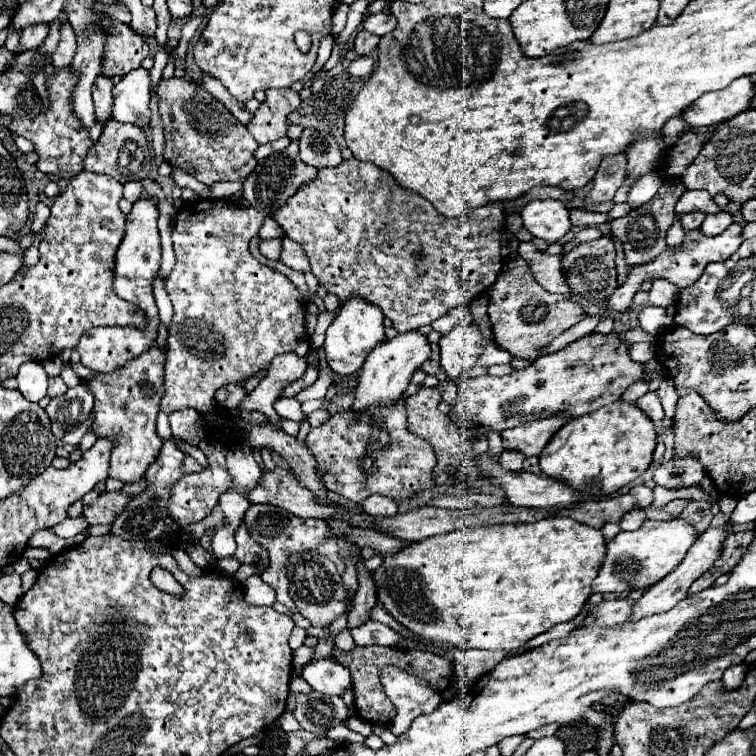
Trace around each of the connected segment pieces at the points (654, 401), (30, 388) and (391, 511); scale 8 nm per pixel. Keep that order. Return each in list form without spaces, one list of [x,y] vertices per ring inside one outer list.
[[[648,392],[648,394],[644,394],[642,398],[638,398],[638,400],[636,400],[636,406],[638,406],[644,414],[648,414],[654,422],[658,422],[658,420],[664,418],[664,410],[662,410],[662,406],[660,406],[660,402],[658,402],[658,396],[656,396],[654,392]]]
[[[28,362],[22,364],[18,370],[18,390],[22,392],[22,396],[34,404],[38,404],[44,396],[46,396],[46,388],[48,388],[48,376],[42,368],[40,362]]]
[[[372,494],[362,502],[364,512],[372,516],[394,516],[398,512],[398,504],[394,504],[392,498],[386,498],[382,494]]]

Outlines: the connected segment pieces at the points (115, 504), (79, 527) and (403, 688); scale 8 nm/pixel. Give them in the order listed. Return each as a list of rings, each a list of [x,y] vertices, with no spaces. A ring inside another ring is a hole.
[[[88,492],[84,498],[84,516],[88,518],[90,524],[112,524],[118,512],[122,512],[128,504],[128,496],[116,492]]]
[[[78,516],[78,518],[66,518],[64,522],[56,524],[52,530],[62,538],[72,538],[72,536],[84,532],[86,528],[88,528],[88,522],[82,516]]]
[[[386,666],[382,670],[382,686],[386,696],[396,706],[396,718],[388,724],[390,732],[396,736],[404,734],[414,718],[434,712],[442,702],[440,694],[430,690],[424,680],[394,666]]]

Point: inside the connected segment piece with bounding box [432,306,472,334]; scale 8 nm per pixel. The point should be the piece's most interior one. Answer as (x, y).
(456, 316)

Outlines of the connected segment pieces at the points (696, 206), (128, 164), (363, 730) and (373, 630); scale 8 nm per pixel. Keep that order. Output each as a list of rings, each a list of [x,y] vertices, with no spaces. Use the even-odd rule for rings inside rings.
[[[686,190],[676,202],[676,214],[680,216],[686,212],[696,212],[696,210],[702,210],[706,214],[720,212],[720,208],[714,204],[712,196],[706,194],[704,190]]]
[[[110,120],[104,126],[104,132],[102,132],[98,144],[88,152],[88,156],[84,160],[84,168],[90,172],[96,172],[96,174],[108,174],[122,184],[128,180],[144,180],[152,170],[152,148],[148,144],[144,130],[138,126]]]
[[[354,716],[346,721],[346,724],[354,724],[353,729],[354,731],[362,734],[364,737],[368,737],[372,734],[372,726],[368,721],[364,721],[361,718]]]
[[[368,620],[366,624],[352,628],[350,632],[352,632],[352,638],[358,646],[374,646],[374,644],[394,646],[400,640],[404,640],[404,636],[400,632],[396,632],[390,626],[384,626],[380,622],[374,622],[374,620]]]

